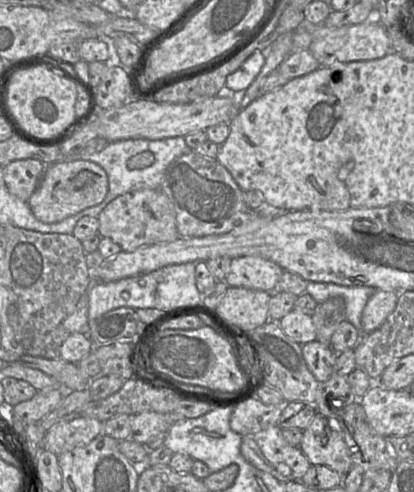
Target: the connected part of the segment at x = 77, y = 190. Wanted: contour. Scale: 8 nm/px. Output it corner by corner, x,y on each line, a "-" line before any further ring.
64,159
46,166
39,185
27,203
37,220
52,224
100,204
107,192
108,176
100,165
92,161

